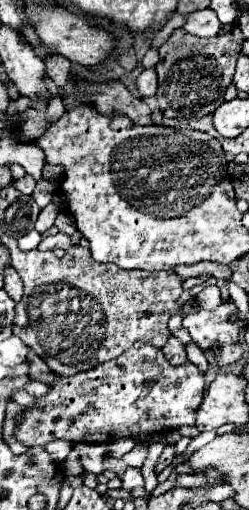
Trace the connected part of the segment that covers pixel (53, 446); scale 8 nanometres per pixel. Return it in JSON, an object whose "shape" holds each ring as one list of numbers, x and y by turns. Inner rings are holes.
{"shape":[[60,439,60,441,52,441,52,443,48,443,44,449,50,453,50,457,54,457,54,463,56,463,56,465,60,465,60,463,66,459,66,455,70,453,72,443,70,443,70,441]]}

